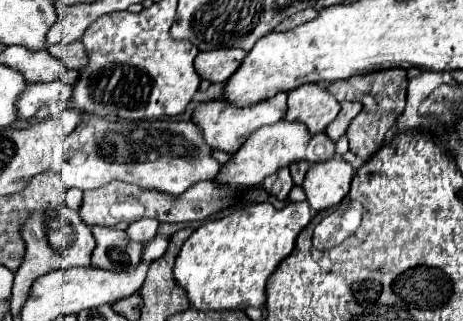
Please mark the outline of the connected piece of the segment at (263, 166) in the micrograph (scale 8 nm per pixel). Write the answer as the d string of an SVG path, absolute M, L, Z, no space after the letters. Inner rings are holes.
M279 121L251 133L251 137L241 145L241 149L237 149L233 157L225 165L221 165L219 175L213 181L219 183L221 187L231 187L231 189L253 187L253 185L261 185L263 179L275 173L279 167L289 167L293 161L307 159L311 163L317 163L317 161L327 161L333 155L335 155L335 143L325 133L311 135L307 127L299 121L295 123Z

